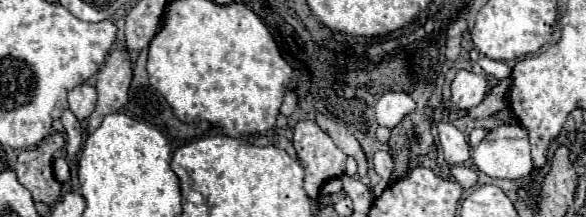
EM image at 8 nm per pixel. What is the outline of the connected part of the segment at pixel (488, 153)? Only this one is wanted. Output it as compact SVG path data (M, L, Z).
M503 124L473 148L475 166L491 178L519 180L531 174L533 160L529 132L519 124Z

